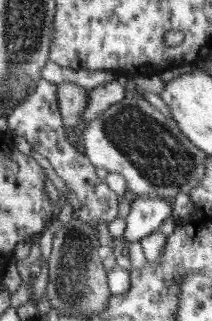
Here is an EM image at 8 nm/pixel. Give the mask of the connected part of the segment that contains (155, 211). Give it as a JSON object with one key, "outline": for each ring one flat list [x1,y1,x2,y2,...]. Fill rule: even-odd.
{"outline":[[138,197,131,202,129,214,125,218,126,229,123,233,125,243,122,247,133,242,140,242,141,238,155,232,171,218,172,208,162,197]]}

